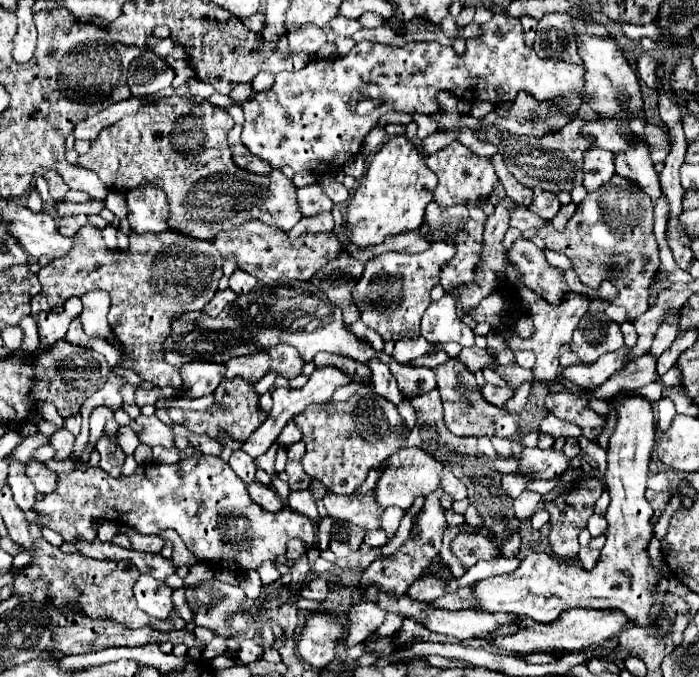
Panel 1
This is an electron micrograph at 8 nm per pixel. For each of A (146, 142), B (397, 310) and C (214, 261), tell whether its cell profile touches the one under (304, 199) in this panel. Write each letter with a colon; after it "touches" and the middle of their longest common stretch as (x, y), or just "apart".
A: touches (297, 203)
B: apart
C: apart

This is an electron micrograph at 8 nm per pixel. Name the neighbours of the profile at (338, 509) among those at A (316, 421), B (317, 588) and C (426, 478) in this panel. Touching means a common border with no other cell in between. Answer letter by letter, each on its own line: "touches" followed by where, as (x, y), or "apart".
A: touches (341, 494)
B: apart
C: touches (376, 501)

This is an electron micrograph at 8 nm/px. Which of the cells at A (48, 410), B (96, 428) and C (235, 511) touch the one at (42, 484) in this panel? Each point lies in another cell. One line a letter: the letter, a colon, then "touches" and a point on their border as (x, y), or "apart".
A: apart
B: apart
C: touches (56, 486)

